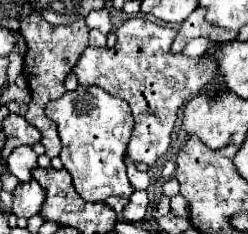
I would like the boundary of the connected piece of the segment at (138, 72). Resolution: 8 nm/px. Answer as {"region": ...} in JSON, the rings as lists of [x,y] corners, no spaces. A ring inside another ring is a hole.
{"region":[[[140,16],[126,20],[116,30],[116,38],[118,42],[114,48],[88,46],[74,66],[74,72],[82,86],[100,86],[108,94],[114,94],[130,104],[134,132],[126,154],[132,162],[144,162],[152,166],[168,150],[174,122],[184,104],[198,96],[200,88],[208,88],[208,92],[218,88],[218,62],[214,56],[172,56],[170,44],[176,38],[176,30],[164,28]]]}

